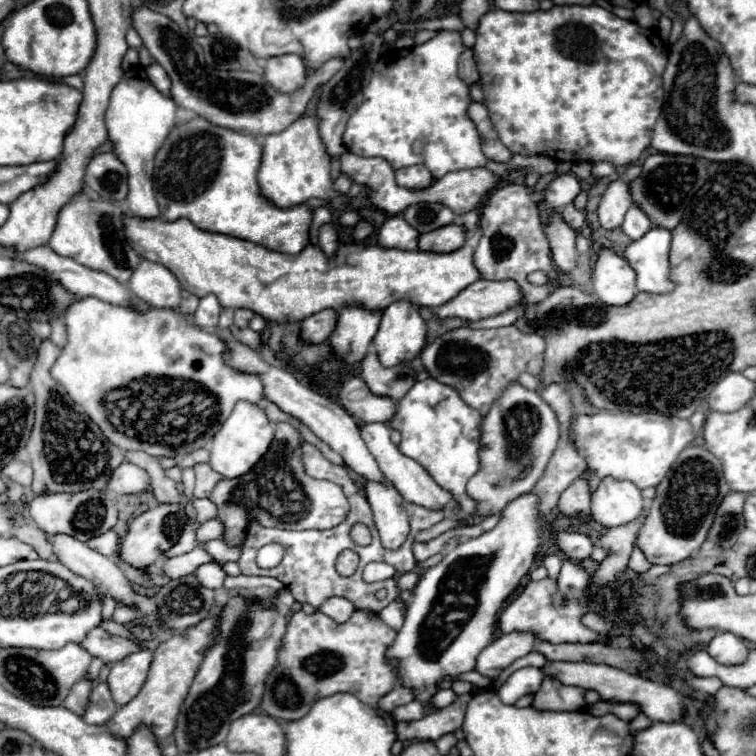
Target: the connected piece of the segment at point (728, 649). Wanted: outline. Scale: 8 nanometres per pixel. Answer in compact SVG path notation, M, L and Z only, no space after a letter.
M723 632L723 634L717 634L707 646L705 650L719 662L719 664L737 664L737 662L743 662L745 660L745 654L749 652L747 650L747 644L737 638L735 634L729 634L729 632Z

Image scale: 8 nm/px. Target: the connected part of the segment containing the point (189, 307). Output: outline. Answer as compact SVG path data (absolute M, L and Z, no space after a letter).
M183 290L183 302L181 302L181 306L179 306L179 310L185 310L185 312L195 312L197 310L197 306L199 306L199 298L195 296L195 294L191 294L191 292L187 292L187 290Z

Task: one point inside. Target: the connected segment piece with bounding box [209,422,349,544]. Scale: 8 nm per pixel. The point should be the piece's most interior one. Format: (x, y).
(277, 492)

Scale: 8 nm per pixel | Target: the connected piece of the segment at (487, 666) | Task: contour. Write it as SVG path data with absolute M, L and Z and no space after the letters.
M511 632L495 638L477 658L477 672L497 676L503 668L533 650L537 636L533 632Z

